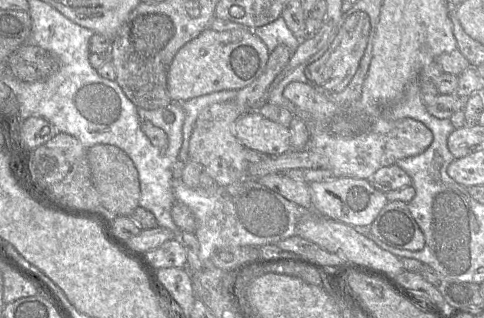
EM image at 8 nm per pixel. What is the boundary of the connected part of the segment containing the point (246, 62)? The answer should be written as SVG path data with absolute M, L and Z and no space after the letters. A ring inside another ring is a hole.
M248 28L217 32L203 31L186 43L174 56L167 74L168 95L174 103L225 90L239 91L256 79L266 68L269 52L264 42Z

